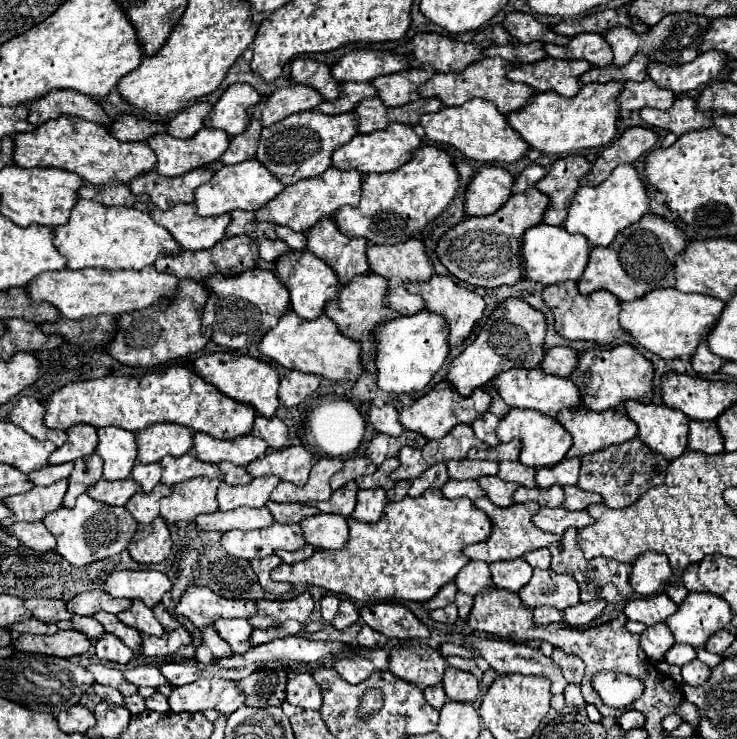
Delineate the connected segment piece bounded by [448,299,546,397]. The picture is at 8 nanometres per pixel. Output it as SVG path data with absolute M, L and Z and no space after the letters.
M508 299L494 311L494 323L490 319L476 335L476 341L470 343L464 353L460 353L450 363L448 381L456 387L460 395L472 395L474 389L486 387L496 375L508 369L536 369L544 359L544 335L546 335L546 319L540 311L532 309L526 301Z

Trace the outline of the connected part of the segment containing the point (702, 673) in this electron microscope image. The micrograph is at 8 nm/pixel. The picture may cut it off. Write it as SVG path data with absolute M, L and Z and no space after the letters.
M694 659L692 663L684 665L682 667L682 679L692 685L692 687L700 687L700 683L706 683L708 681L708 675L710 675L710 667L698 659Z

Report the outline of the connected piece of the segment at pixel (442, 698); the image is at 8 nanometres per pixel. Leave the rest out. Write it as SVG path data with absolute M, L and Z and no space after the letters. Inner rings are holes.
M442 685L428 687L428 689L424 691L424 697L426 697L426 701L428 701L434 709L442 709L444 703L448 701L448 697L444 695L444 687L442 687Z

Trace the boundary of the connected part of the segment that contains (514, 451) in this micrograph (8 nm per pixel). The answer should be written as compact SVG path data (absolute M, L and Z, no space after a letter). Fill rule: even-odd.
M512 439L508 443L500 443L498 447L492 447L492 449L470 449L468 451L468 459L488 459L488 461L518 461L520 457L520 451L522 451L522 443L518 439Z

